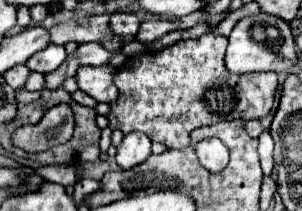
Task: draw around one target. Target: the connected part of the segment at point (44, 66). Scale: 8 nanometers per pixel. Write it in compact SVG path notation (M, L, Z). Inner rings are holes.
M50 43L44 51L40 51L40 55L32 55L32 59L28 59L26 67L30 71L38 71L38 73L46 75L46 73L56 71L56 67L60 67L64 63L64 59L66 59L64 47Z

